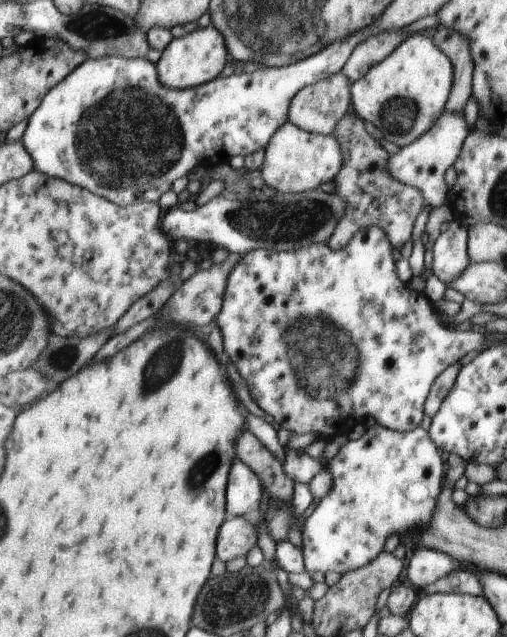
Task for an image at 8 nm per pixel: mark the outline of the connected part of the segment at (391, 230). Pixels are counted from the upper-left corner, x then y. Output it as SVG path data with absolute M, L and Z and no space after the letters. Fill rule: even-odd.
M352 110L338 121L332 135L342 148L342 167L338 169L338 175L332 181L336 185L331 194L342 197L346 201L346 209L342 213L344 217L338 221L334 233L327 241L328 247L332 251L342 249L350 243L356 231L376 225L386 233L393 246L404 251L411 244L416 217L426 205L422 191L400 183L390 175L390 154L366 131L363 119Z

